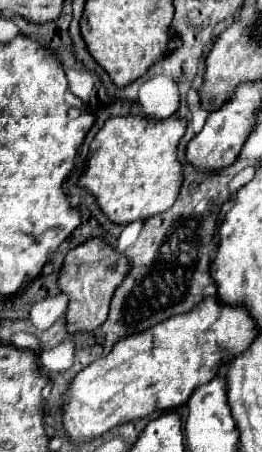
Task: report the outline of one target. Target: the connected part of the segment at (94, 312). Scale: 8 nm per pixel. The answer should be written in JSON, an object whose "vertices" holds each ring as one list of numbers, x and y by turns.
{"vertices":[[98,237,68,251,64,265,58,273,58,289,62,295,68,297,68,309,66,309,68,333,94,331,98,325,106,321,112,293,122,283,126,273,128,273,126,257,116,253,108,243,104,243]]}

